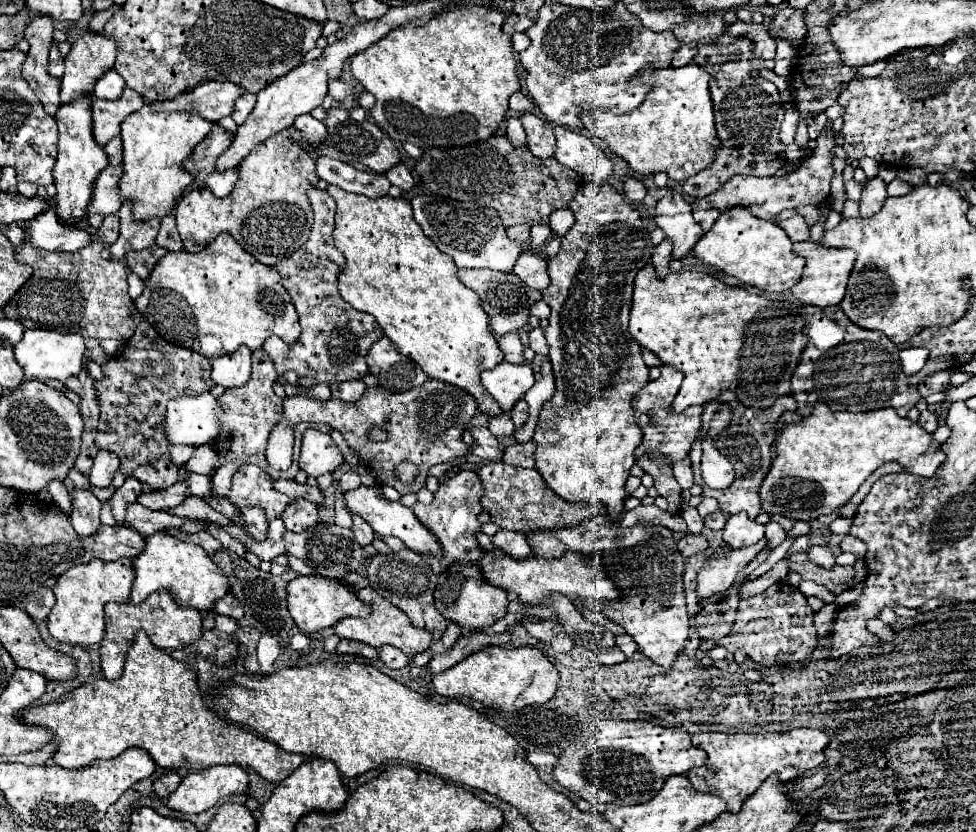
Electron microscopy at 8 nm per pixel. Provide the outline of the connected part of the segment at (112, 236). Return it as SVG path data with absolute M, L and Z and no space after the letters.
M117 214L105 216L101 228L97 230L97 238L99 238L101 242L105 242L105 244L111 246L111 244L117 240L117 236L119 236L119 216L117 216Z

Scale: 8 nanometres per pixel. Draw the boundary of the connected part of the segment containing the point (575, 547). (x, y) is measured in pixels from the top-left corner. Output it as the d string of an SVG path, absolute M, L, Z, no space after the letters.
M591 516L575 528L563 530L537 530L527 532L535 556L559 558L567 550L585 556L603 556L609 578L621 588L623 600L607 602L603 612L609 620L617 622L635 640L639 650L663 668L671 668L689 638L689 616L683 592L683 556L677 550L673 532L663 526L635 524L623 528L613 524L607 516Z

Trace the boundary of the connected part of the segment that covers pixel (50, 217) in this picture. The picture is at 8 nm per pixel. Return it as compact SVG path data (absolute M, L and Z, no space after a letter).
M47 208L43 216L35 216L31 224L21 224L21 228L29 234L33 246L51 252L75 252L91 240L91 234L87 230L61 224L55 208Z

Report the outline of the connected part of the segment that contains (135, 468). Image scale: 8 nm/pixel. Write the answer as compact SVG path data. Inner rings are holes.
M141 320L131 340L121 352L103 366L103 380L95 382L99 392L101 418L95 444L119 456L119 470L135 476L149 490L165 490L179 480L179 468L169 460L169 442L163 434L163 414L169 400L179 396L195 396L211 390L211 364L201 354L179 348L163 340L147 320Z

